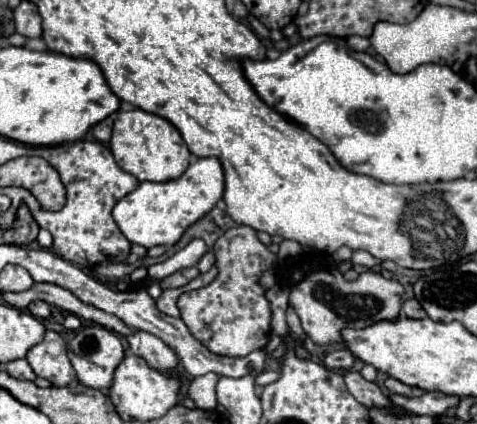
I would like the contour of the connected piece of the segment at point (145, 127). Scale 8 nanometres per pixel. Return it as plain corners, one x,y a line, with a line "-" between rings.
131,109
131,111
117,111
117,119
113,125
113,135
109,141
109,149
113,151
113,157
117,159
117,165
135,175
139,181
171,181
185,173
185,169
191,163
191,153
177,131
167,119
143,111
143,109

